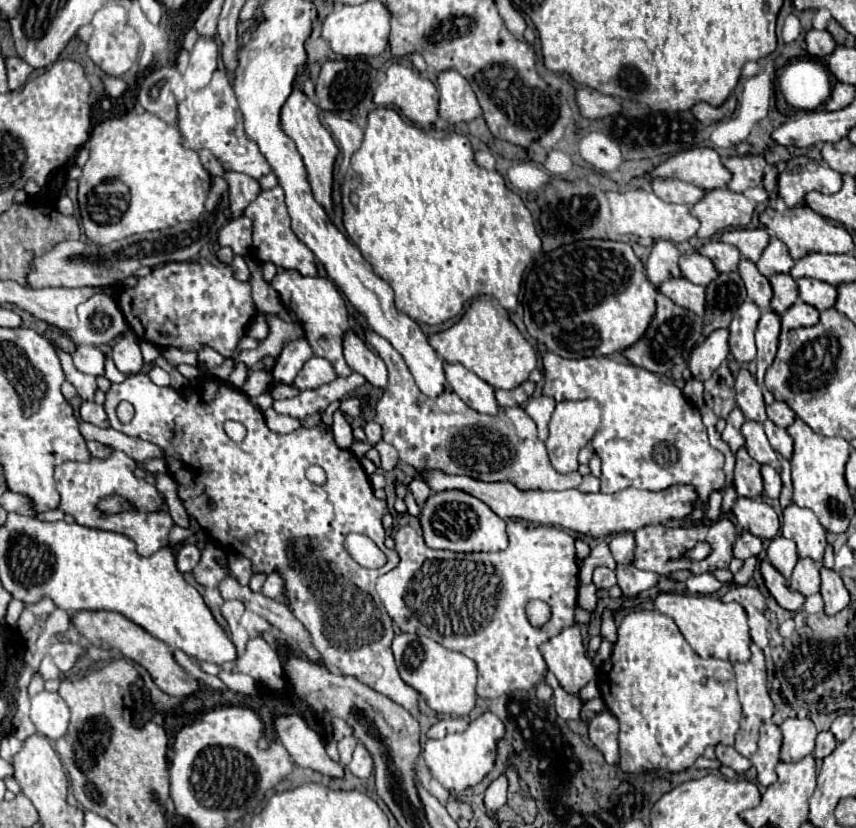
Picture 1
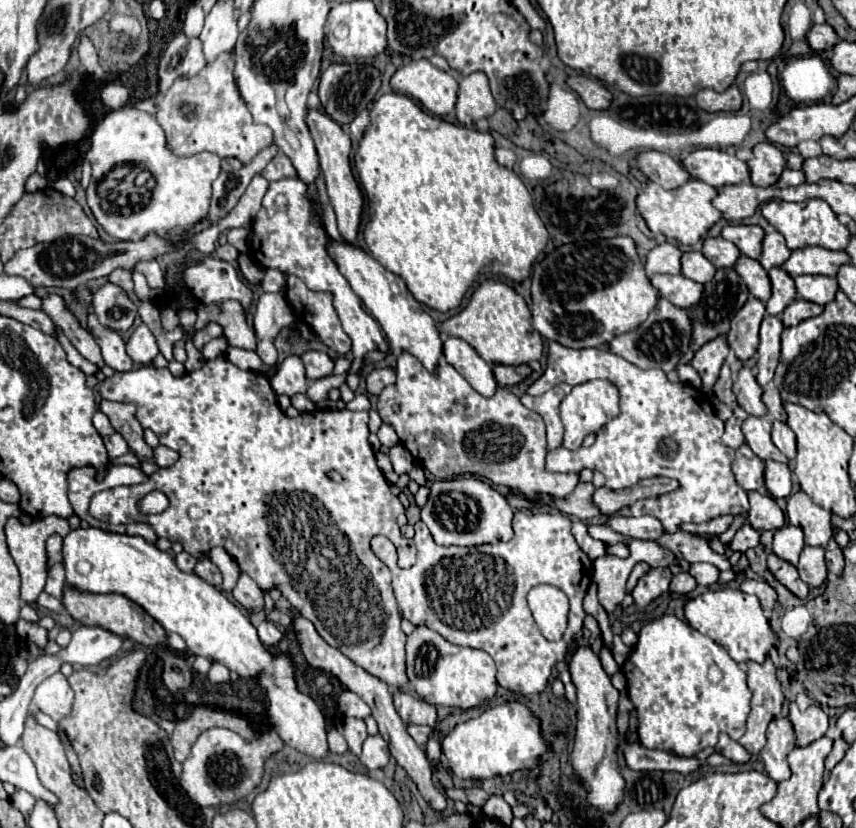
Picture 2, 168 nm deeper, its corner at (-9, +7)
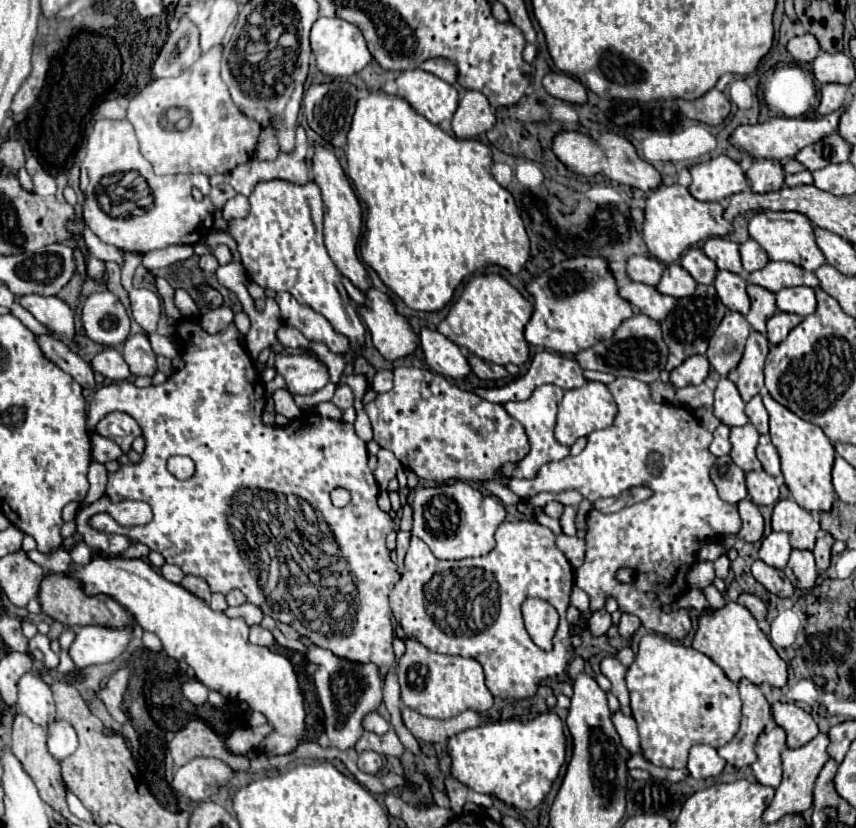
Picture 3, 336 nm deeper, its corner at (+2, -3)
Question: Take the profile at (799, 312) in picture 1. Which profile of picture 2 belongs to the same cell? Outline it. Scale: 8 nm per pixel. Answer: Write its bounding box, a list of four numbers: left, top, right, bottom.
[782,298,822,326]

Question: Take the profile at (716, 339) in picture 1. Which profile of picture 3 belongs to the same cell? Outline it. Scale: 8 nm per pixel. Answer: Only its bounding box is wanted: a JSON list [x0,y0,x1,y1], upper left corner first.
[671,356,709,388]

